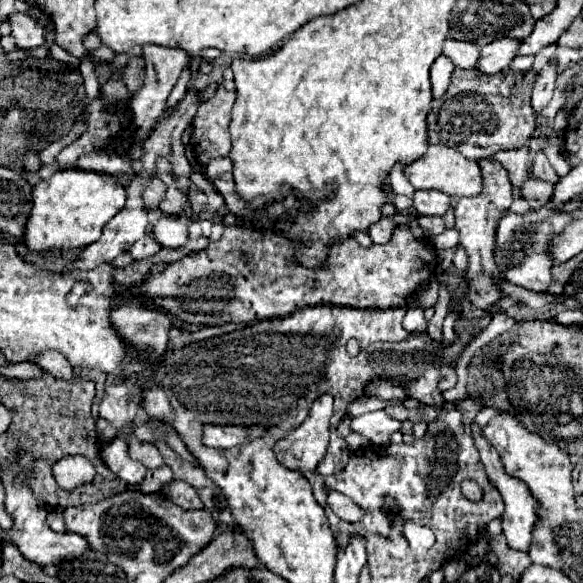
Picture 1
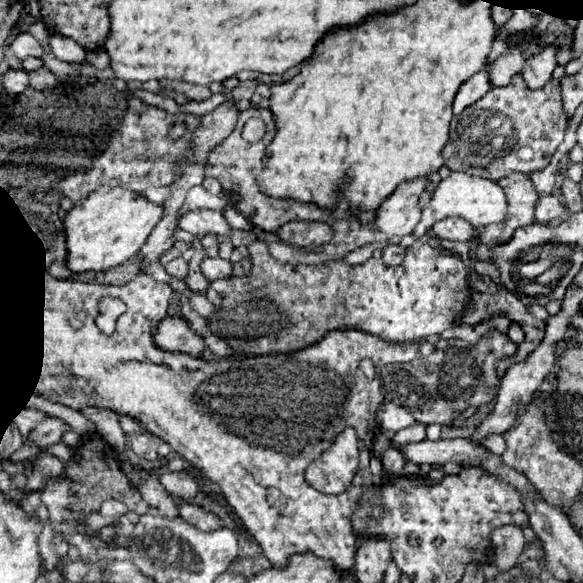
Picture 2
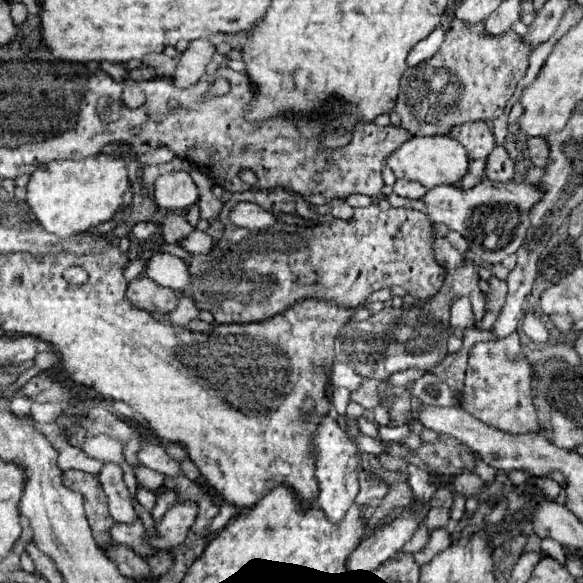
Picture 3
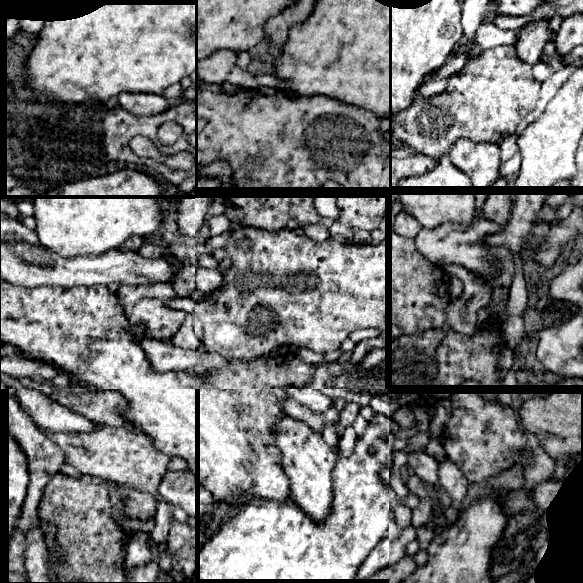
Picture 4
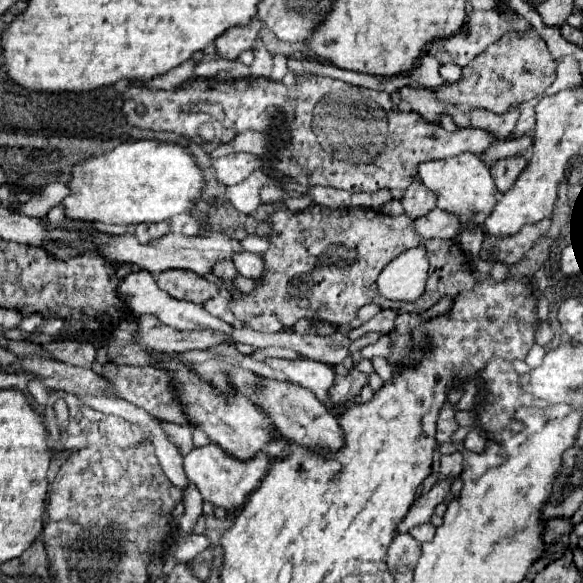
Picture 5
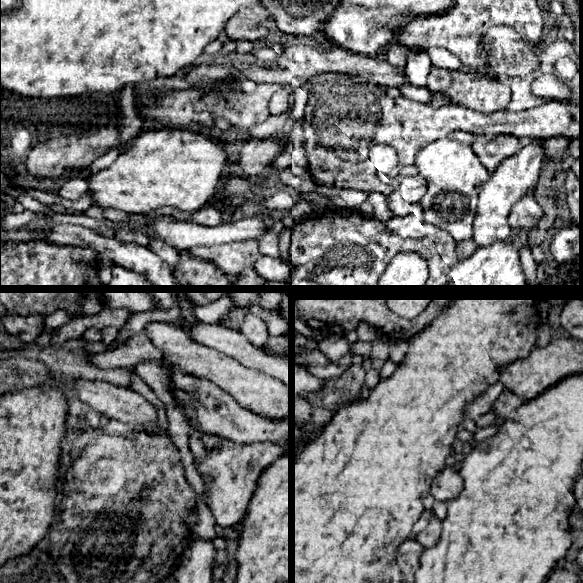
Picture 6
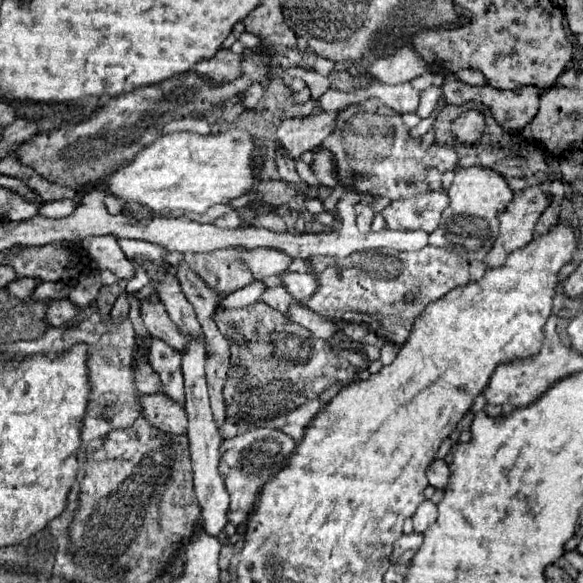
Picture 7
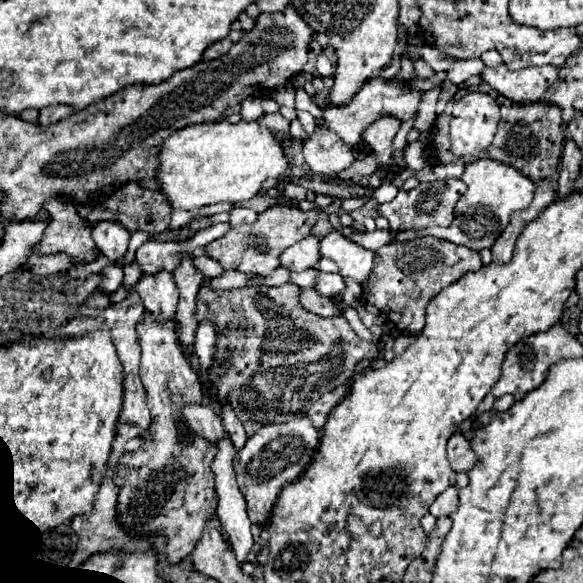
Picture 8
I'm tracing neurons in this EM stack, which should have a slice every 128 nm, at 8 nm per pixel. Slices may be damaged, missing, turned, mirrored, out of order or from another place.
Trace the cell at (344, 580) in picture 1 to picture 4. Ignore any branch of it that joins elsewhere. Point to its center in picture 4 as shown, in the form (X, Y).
(309, 463)

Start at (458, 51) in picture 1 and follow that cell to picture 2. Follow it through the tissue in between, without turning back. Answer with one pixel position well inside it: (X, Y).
(500, 73)

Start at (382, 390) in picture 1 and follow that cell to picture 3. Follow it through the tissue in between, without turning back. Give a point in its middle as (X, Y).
(342, 376)

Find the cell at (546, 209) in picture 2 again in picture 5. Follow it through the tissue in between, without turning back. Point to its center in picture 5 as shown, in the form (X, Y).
(506, 172)

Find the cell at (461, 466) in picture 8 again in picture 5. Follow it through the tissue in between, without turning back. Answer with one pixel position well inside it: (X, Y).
(424, 511)

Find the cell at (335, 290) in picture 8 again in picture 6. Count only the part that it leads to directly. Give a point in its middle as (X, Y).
(269, 269)

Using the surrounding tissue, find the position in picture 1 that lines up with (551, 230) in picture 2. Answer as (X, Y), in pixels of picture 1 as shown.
(526, 203)

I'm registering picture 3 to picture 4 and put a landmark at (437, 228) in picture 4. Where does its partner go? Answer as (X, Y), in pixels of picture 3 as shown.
(435, 190)

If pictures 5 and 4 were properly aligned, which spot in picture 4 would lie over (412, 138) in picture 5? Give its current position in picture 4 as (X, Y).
(399, 155)

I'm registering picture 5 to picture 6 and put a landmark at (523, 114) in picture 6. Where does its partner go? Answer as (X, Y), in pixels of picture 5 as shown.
(532, 127)

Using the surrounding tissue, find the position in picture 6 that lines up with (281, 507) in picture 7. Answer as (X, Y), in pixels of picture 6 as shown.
(281, 509)

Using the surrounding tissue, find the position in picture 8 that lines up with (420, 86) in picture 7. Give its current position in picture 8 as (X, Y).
(428, 78)

